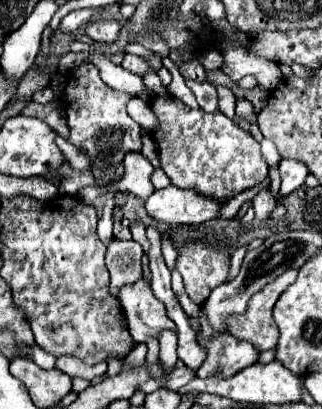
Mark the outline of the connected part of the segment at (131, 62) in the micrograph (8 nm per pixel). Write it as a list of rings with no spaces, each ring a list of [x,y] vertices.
[[[126,54],[124,60],[122,60],[122,66],[124,66],[126,70],[138,74],[138,76],[144,76],[144,74],[150,72],[148,62],[146,62],[142,56],[134,56],[134,54]]]

